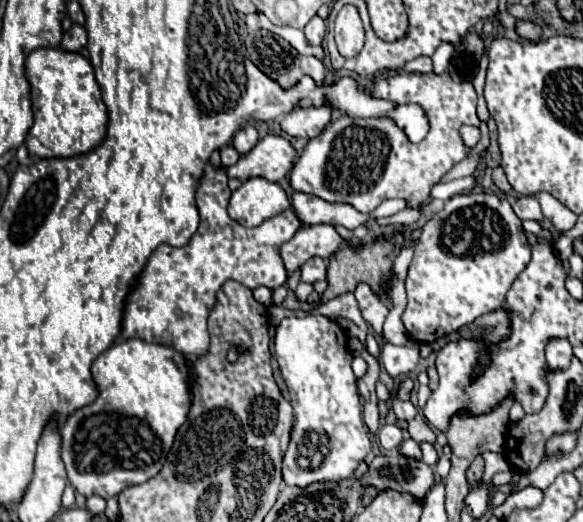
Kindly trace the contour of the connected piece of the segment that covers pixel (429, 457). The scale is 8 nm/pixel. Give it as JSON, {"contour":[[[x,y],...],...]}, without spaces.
{"contour":[[[421,441],[419,447],[421,447],[421,453],[423,453],[423,461],[425,461],[427,465],[435,465],[435,461],[437,461],[437,451],[435,451],[433,443]]]}

